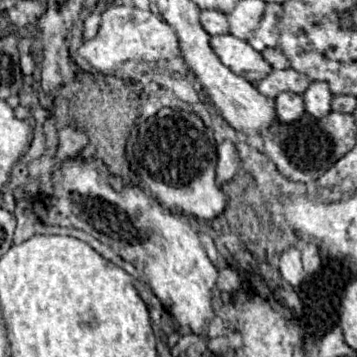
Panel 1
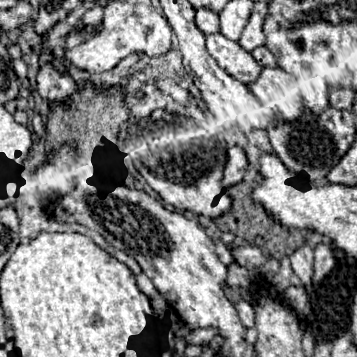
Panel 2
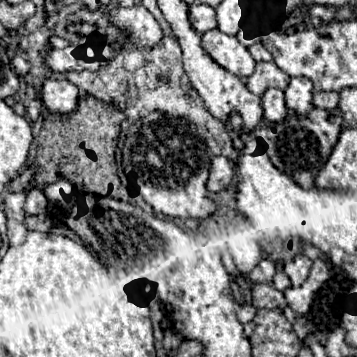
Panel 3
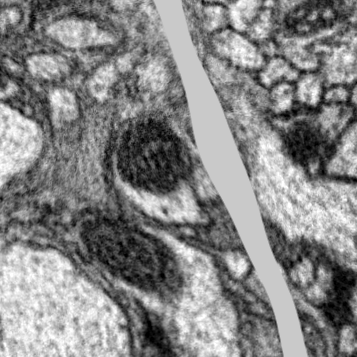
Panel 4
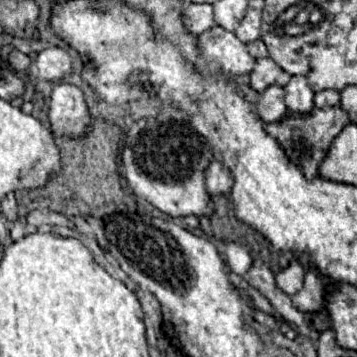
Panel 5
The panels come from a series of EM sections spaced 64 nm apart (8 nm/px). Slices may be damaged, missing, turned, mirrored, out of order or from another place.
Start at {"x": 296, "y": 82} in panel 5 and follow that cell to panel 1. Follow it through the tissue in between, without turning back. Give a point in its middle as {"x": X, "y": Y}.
{"x": 318, "y": 101}

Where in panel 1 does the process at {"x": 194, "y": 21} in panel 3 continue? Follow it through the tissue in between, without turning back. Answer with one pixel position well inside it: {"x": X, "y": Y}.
{"x": 215, "y": 23}

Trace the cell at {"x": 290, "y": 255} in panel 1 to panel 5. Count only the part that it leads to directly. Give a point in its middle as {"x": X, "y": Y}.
{"x": 291, "y": 281}

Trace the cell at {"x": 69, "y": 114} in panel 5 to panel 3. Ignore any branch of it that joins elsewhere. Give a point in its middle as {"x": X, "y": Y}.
{"x": 59, "y": 97}

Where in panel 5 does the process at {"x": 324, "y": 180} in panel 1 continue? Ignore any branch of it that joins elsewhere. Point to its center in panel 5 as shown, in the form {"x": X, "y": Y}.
{"x": 355, "y": 158}

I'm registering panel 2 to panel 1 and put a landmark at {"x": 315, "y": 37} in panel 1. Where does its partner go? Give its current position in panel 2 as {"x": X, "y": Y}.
{"x": 304, "y": 32}

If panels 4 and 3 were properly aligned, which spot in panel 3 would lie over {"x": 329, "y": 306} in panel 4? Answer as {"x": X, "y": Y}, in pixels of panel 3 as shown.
{"x": 318, "y": 310}

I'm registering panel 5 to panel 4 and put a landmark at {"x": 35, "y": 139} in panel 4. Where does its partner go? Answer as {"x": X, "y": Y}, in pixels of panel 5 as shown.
{"x": 32, "y": 137}

